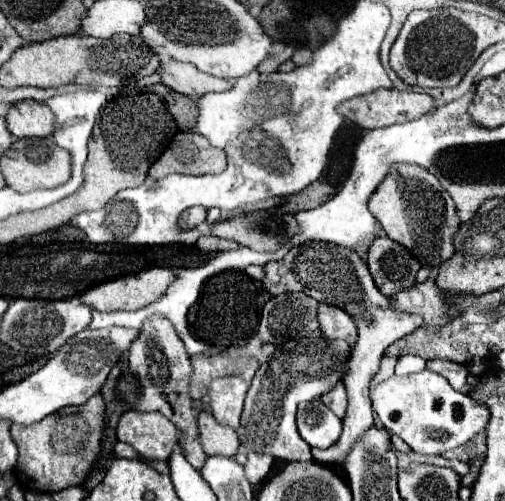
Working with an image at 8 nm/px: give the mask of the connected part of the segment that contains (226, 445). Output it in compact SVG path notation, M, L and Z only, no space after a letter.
M202 410L198 414L198 424L200 424L200 442L206 456L214 456L214 454L234 456L236 454L240 446L240 438L230 426L216 422L216 418L212 418L208 410Z

